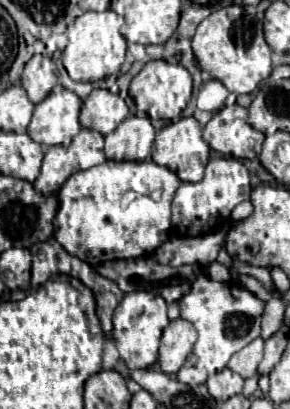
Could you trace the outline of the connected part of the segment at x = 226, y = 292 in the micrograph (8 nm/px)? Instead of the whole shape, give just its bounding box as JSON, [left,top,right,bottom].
[178,274,266,386]

